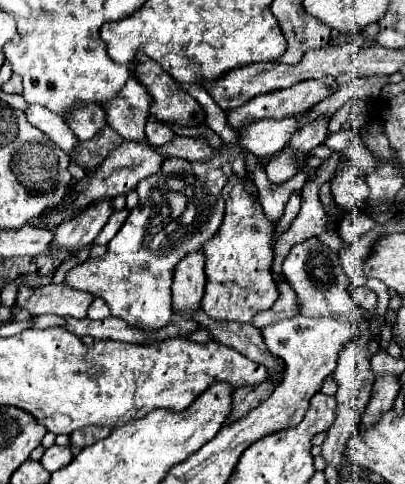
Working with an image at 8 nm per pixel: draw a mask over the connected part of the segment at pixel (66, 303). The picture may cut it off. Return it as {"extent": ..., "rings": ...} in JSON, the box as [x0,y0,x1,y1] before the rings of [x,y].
{"extent":[16,284,94,318],"rings":[[[48,284],[44,288],[20,288],[16,304],[28,310],[32,316],[40,314],[58,314],[58,316],[72,316],[84,318],[90,302],[94,300],[92,294],[68,288],[66,284]]]}

